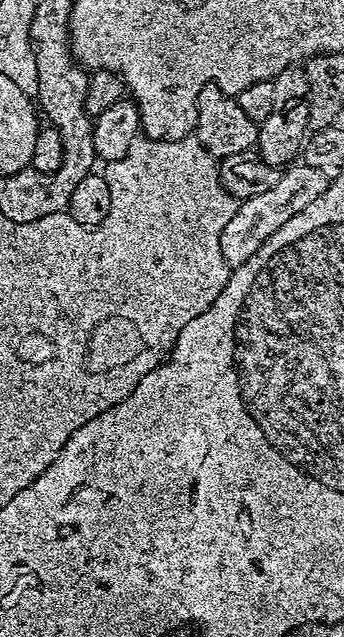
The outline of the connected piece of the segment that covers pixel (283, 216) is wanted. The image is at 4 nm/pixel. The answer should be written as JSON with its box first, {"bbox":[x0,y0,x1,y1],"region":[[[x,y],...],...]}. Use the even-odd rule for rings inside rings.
{"bbox":[220,162,328,269],"region":[[[305,162],[291,163],[272,190],[264,190],[264,194],[256,194],[256,198],[241,201],[236,214],[228,218],[228,226],[224,226],[220,234],[220,250],[226,263],[235,269],[248,262],[248,258],[252,258],[252,254],[256,254],[256,250],[260,250],[260,246],[264,246],[264,242],[268,242],[268,238],[288,222],[288,218],[303,215],[307,208],[322,199],[327,190],[328,181],[320,170],[312,170],[312,166]]]}

